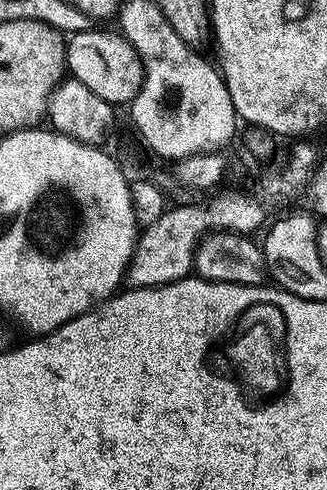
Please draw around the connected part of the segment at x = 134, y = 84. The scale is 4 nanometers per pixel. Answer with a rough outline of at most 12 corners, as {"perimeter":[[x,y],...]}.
{"perimeter":[[90,28],[67,42],[67,70],[95,96],[132,103],[142,54],[120,33]]}

